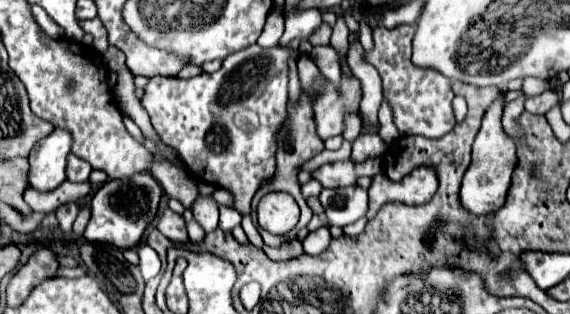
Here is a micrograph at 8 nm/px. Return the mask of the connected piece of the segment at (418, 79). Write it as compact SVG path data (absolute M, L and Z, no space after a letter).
M377 26L373 30L375 46L373 50L365 52L365 62L373 64L383 80L383 98L393 110L393 122L401 136L421 134L425 138L441 138L455 124L451 108L451 80L447 76L441 76L441 72L433 72L433 68L417 68L411 62L413 34L413 26L397 26L393 30Z

